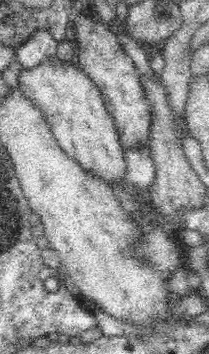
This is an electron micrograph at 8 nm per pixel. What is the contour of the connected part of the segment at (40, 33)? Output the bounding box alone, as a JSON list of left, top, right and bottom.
[16,30,58,69]

